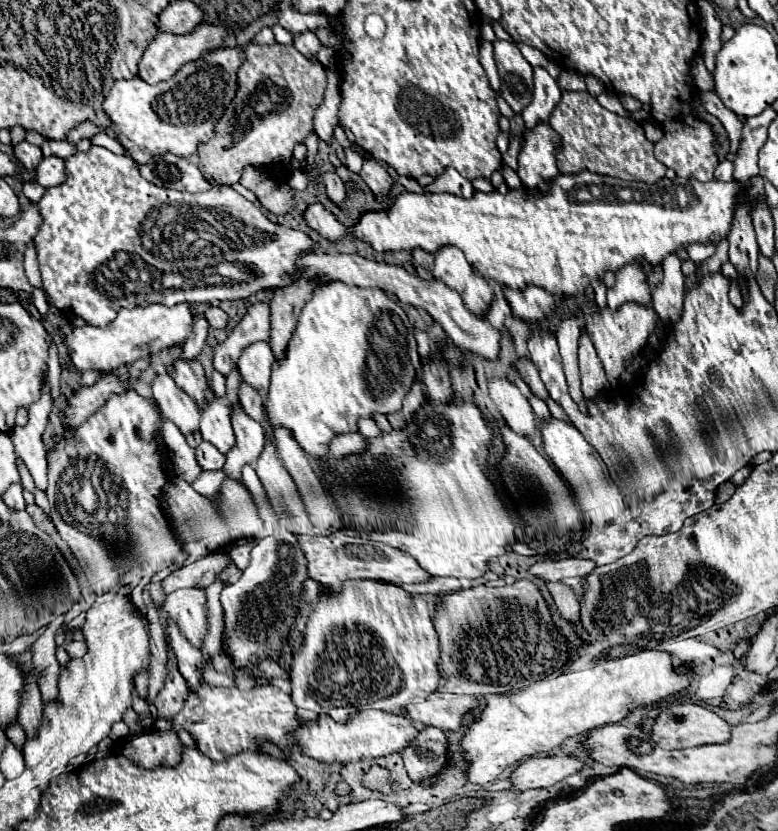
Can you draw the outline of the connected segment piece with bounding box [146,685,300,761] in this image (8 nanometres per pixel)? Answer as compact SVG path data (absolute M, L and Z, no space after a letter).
M200 685L196 693L188 695L182 711L176 717L160 717L155 705L147 700L146 703L155 719L172 720L176 729L182 727L190 731L198 749L212 761L224 761L240 751L256 751L258 739L272 739L282 747L292 747L288 733L300 723L290 695L272 685L254 687L250 691L240 691L238 687Z

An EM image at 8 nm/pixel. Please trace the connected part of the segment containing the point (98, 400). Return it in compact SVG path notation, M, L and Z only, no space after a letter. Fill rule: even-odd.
M102 373L100 379L92 387L82 387L68 401L68 409L64 411L64 425L80 425L84 423L98 407L102 407L110 393L126 393L126 389L136 389L138 377L130 375L120 379L114 373Z

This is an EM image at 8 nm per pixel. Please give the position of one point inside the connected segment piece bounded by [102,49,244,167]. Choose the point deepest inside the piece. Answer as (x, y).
(173, 116)

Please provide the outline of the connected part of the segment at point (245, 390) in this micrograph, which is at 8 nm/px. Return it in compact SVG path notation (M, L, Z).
M242 383L242 387L240 387L240 401L242 401L242 409L246 409L246 415L250 419L262 421L264 403L262 403L262 397L258 395L256 389L252 389L250 385Z

